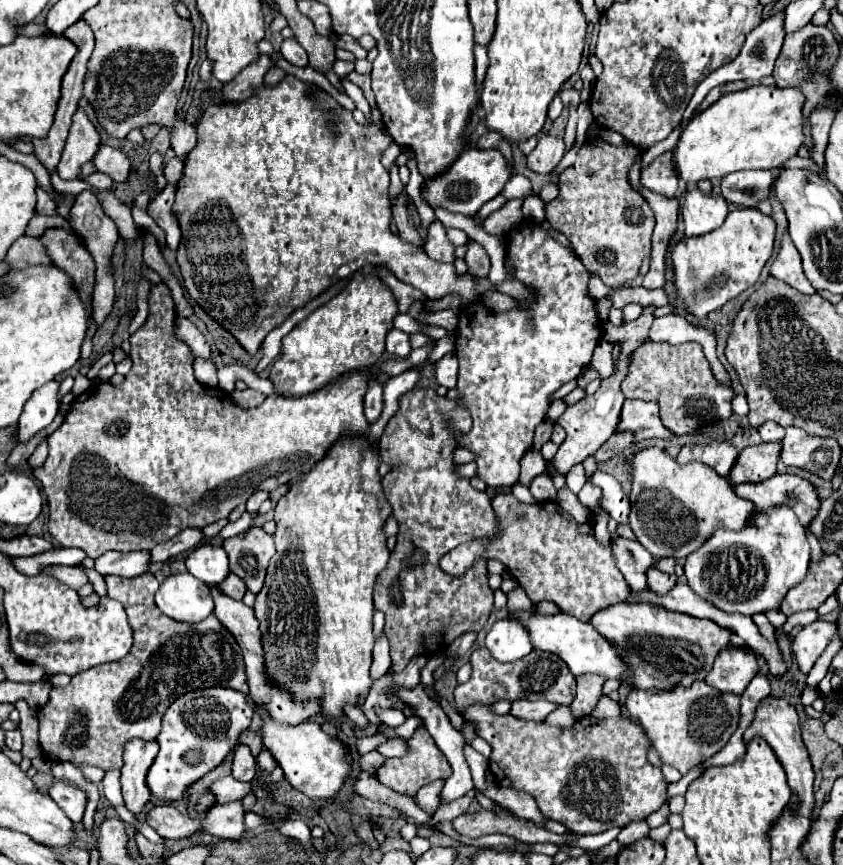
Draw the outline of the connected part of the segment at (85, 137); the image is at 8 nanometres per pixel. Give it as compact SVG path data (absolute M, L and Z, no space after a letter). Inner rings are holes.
M76 110L66 140L66 148L56 168L58 176L62 180L76 180L82 166L92 160L92 154L96 154L98 144L100 144L100 136L96 128L92 126L92 122L86 118L82 110Z

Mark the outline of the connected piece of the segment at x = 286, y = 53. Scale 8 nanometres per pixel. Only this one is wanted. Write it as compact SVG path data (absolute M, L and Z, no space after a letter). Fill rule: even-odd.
M294 38L282 42L280 54L294 66L308 66L308 54L304 52L304 48Z

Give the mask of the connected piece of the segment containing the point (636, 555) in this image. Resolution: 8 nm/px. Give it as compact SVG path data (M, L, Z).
M614 519L608 522L608 530L612 538L612 556L616 558L616 566L626 578L626 582L630 584L630 588L640 590L646 586L644 570L654 562L654 558L644 550L644 546L640 546L640 542L619 536L617 525Z

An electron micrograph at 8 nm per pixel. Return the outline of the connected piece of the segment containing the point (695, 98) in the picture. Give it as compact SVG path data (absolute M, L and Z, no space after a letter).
M776 14L768 20L762 20L762 24L758 24L748 36L746 36L746 42L738 54L738 58L734 58L730 64L726 64L724 68L718 68L716 72L712 72L704 82L700 82L698 88L696 88L681 121L681 133L690 122L693 117L693 112L697 108L698 104L706 97L708 92L716 86L722 86L722 84L728 84L728 82L734 82L734 80L760 80L764 76L770 76L772 74L772 68L774 68L774 60L782 48L782 40L784 40L784 14Z

